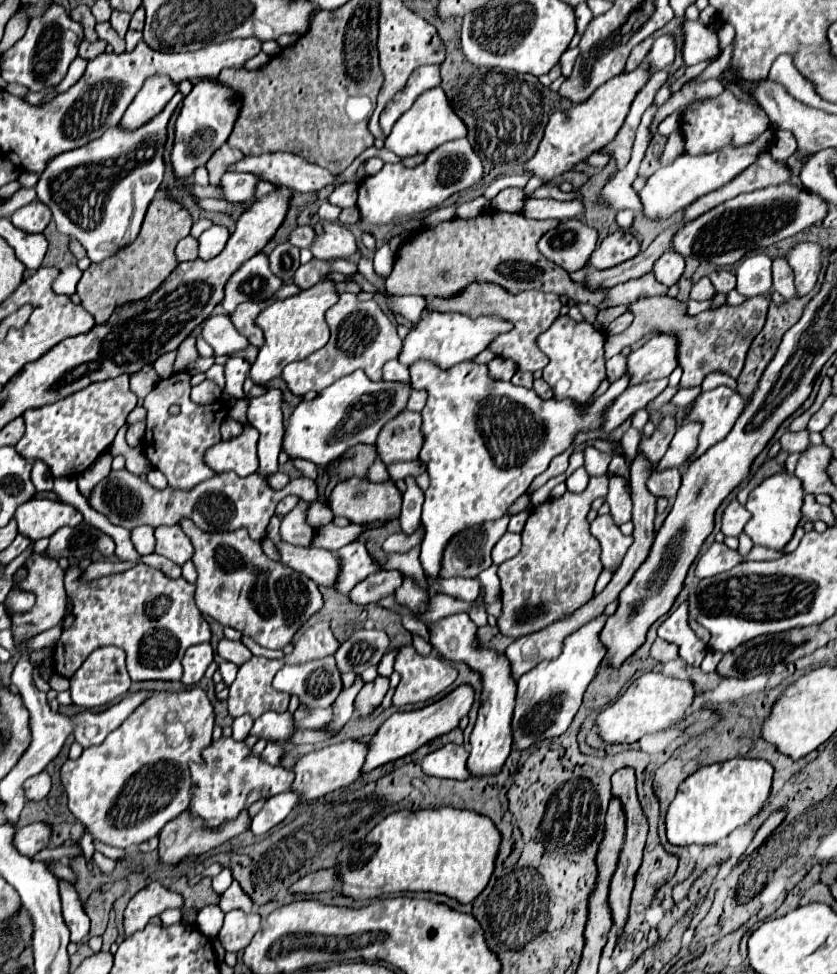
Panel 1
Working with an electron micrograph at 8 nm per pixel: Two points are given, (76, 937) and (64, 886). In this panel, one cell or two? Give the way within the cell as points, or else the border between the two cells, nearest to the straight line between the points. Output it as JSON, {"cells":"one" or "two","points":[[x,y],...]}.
{"cells":"one","points":[[82,931]]}

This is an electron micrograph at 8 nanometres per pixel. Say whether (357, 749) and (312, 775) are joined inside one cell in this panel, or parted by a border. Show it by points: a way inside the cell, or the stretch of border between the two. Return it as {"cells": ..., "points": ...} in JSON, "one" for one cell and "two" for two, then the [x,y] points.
{"cells":"one","points":[[335,768]]}

